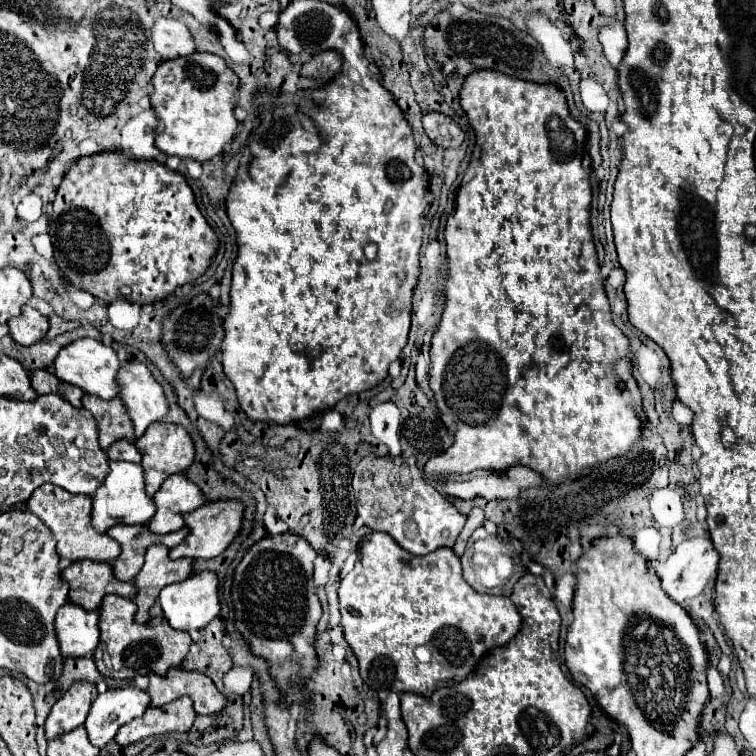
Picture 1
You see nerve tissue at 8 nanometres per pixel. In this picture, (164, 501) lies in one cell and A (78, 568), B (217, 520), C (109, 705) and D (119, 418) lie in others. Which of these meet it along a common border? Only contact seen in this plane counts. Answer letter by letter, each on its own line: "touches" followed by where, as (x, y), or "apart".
A: apart
B: touches (191, 512)
C: apart
D: apart

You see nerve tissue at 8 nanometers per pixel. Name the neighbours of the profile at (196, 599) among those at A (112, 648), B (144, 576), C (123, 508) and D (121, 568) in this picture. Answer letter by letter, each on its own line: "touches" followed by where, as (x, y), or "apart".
A: touches (168, 621)
B: touches (171, 584)
C: apart
D: apart

